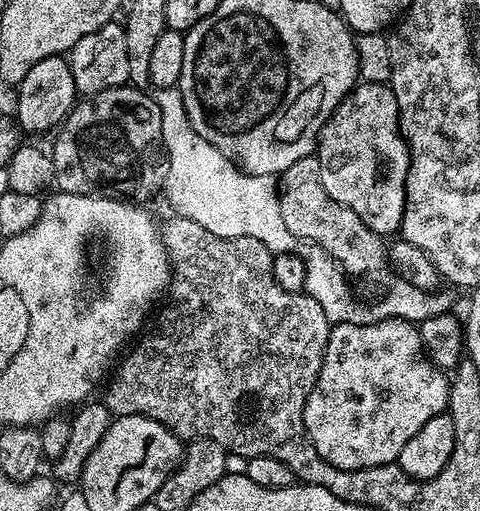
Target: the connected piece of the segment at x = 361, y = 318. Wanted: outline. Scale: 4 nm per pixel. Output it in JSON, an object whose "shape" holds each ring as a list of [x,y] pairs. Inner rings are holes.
{"shape":[[[170,88],[167,94],[157,95],[160,116],[162,117],[162,144],[164,147],[164,165],[166,180],[164,195],[175,206],[177,213],[183,218],[191,218],[200,228],[212,232],[221,238],[236,236],[252,236],[260,240],[270,249],[270,253],[298,253],[304,260],[306,269],[305,293],[312,296],[320,304],[324,316],[328,316],[331,324],[354,322],[357,326],[370,326],[373,322],[383,322],[386,318],[403,318],[405,322],[421,323],[424,318],[443,313],[444,306],[427,296],[421,290],[415,290],[408,282],[395,281],[394,290],[383,296],[382,302],[375,306],[365,306],[354,299],[350,291],[347,275],[324,248],[311,246],[309,242],[296,239],[284,224],[284,216],[280,216],[280,200],[278,199],[277,181],[269,174],[247,174],[238,169],[233,162],[227,162],[204,136],[192,128],[182,103],[182,93]]]}

